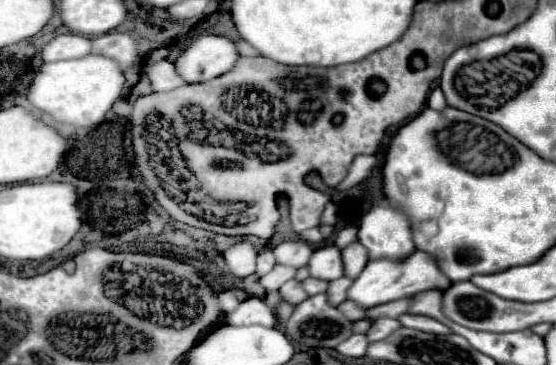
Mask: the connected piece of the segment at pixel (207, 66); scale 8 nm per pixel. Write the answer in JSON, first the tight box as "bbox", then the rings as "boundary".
{"bbox":[174,35,238,83],"boundary":[[[198,35],[174,61],[178,73],[188,83],[202,83],[216,79],[232,69],[238,59],[238,49],[232,39],[220,35]]]}

